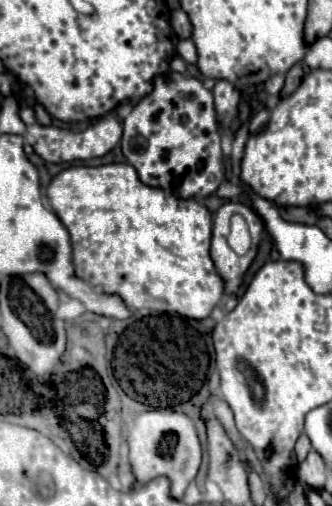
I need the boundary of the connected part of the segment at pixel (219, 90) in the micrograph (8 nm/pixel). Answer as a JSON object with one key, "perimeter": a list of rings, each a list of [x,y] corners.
{"perimeter":[[[216,80],[212,94],[214,94],[214,104],[216,104],[216,112],[222,128],[232,128],[234,118],[238,114],[240,92],[228,80]]]}

